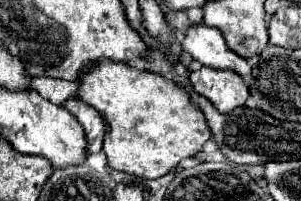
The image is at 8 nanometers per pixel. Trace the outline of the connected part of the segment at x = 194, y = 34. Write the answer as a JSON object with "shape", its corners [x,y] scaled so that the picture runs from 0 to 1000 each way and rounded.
{"shape":[[[678,119],[638,129],[618,159],[605,229],[671,328],[698,328],[698,338],[724,338],[724,348],[777,348],[784,368],[797,368],[817,398],[837,368],[831,308],[817,289],[777,269],[751,229],[738,169],[698,129],[678,129]]]}

